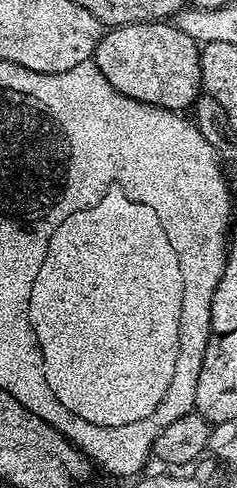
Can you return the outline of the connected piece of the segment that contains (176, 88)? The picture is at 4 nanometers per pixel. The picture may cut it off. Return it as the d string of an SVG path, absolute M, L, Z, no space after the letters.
M151 21L149 23L129 23L126 27L111 27L101 36L95 47L92 61L100 69L100 73L104 73L104 77L108 77L108 85L112 85L112 89L116 89L120 93L124 93L128 97L132 97L141 103L147 103L153 107L160 109L168 109L169 111L177 111L186 113L193 108L197 102L199 95L203 94L202 90L202 70L200 69L200 57L202 56L200 45L192 37L188 37L188 33L180 33L180 29L174 26L170 21Z

